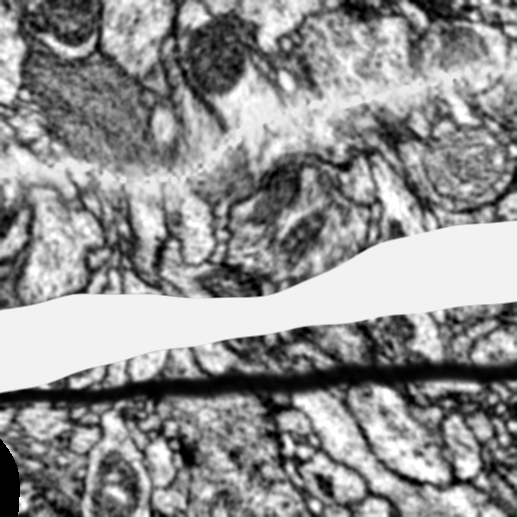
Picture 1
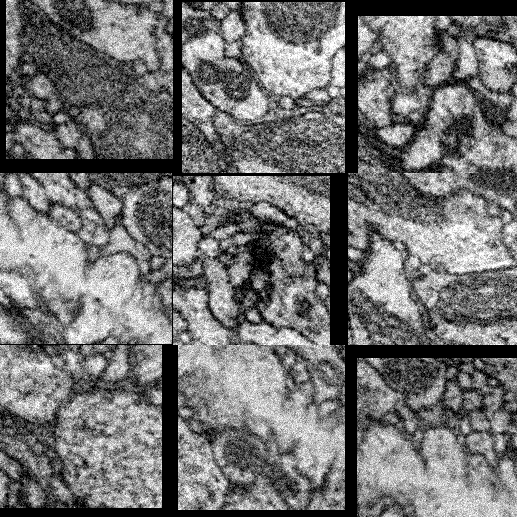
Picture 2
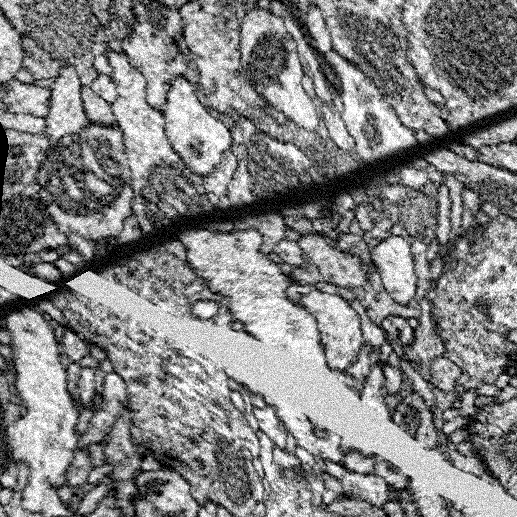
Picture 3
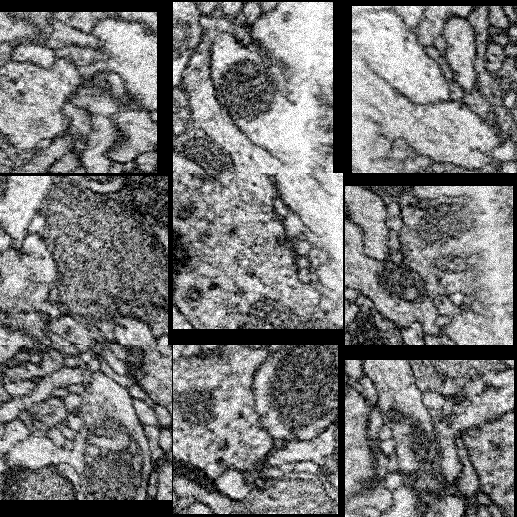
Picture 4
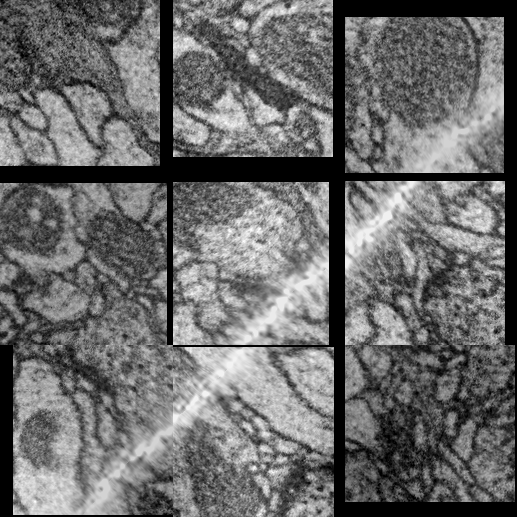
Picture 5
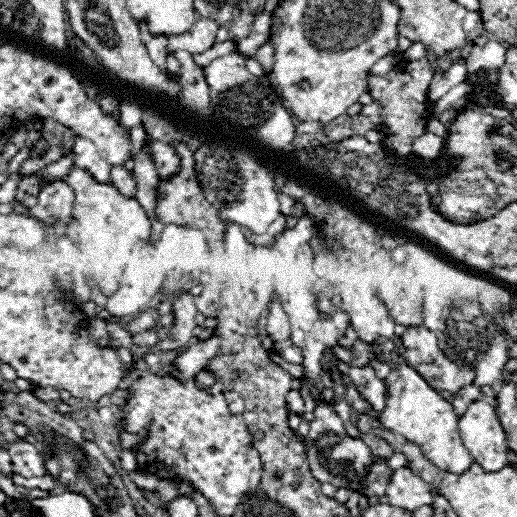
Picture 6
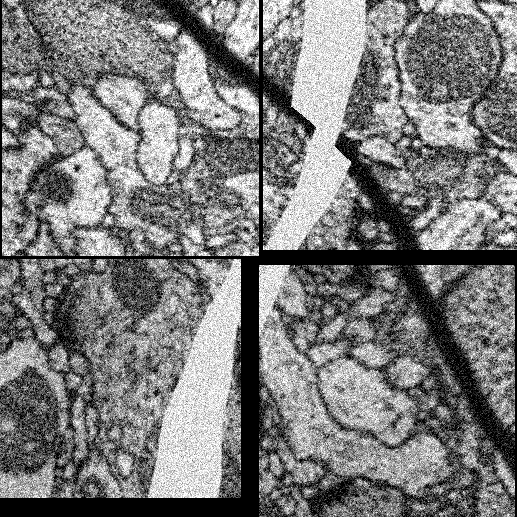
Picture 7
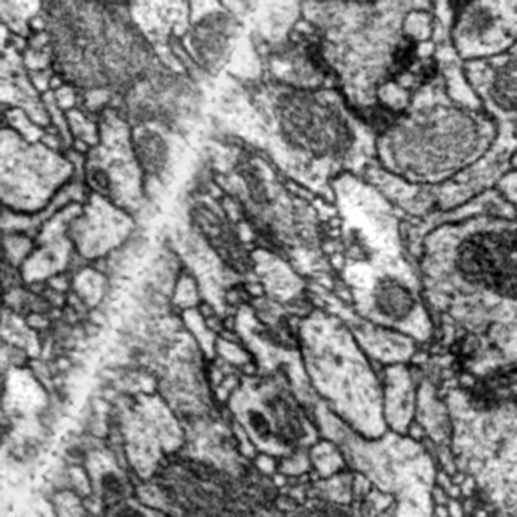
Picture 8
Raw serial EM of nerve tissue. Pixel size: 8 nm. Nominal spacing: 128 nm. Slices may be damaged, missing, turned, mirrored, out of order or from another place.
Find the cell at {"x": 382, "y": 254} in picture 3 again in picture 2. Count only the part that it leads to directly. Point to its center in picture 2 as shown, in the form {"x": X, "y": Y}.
{"x": 445, "y": 455}

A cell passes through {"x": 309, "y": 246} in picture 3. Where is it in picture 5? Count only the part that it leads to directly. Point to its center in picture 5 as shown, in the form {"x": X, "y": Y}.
{"x": 356, "y": 329}

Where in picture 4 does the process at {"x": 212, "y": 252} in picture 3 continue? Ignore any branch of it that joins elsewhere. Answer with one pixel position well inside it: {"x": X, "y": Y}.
{"x": 452, "y": 133}

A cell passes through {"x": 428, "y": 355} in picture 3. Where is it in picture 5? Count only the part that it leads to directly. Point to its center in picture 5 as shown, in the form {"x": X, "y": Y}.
{"x": 459, "y": 360}

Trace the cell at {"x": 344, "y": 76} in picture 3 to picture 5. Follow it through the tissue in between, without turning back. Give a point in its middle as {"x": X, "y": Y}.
{"x": 327, "y": 151}

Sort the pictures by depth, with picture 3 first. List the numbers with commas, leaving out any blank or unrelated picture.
3, 5, 7, 4, 1, 8, 6, 2

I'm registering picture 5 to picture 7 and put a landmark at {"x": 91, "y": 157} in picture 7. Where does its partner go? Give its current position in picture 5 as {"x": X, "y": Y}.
{"x": 73, "y": 200}

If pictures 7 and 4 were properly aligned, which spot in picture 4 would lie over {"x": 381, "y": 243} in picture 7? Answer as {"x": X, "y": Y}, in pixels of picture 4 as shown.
{"x": 380, "y": 453}

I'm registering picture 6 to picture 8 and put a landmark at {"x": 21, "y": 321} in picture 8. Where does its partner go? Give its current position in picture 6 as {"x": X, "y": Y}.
{"x": 112, "y": 340}

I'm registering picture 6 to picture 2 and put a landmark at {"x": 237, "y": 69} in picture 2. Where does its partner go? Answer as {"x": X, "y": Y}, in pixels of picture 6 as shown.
{"x": 260, "y": 95}

